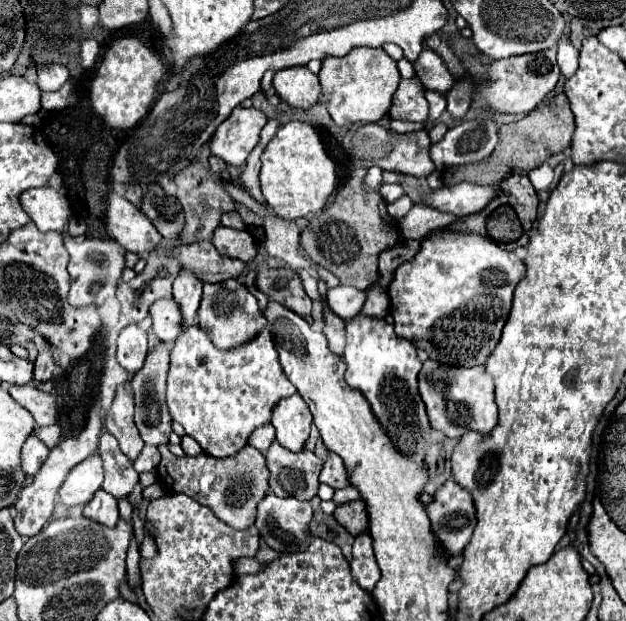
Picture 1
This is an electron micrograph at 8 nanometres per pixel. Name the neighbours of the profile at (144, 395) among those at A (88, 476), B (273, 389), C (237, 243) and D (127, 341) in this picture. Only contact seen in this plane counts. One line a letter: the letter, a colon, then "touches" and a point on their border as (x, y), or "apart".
A: apart
B: touches (166, 384)
C: apart
D: touches (143, 363)

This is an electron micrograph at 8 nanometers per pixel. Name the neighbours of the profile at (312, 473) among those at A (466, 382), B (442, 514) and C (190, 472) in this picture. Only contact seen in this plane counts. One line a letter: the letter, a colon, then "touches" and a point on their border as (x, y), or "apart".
A: apart
B: apart
C: touches (268, 471)

